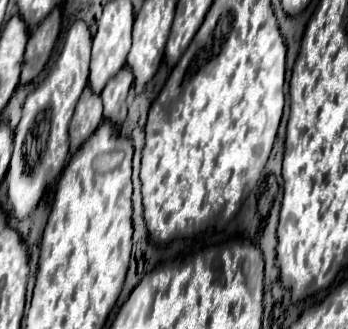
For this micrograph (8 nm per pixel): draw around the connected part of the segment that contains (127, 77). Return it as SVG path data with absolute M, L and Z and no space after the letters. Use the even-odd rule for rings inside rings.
M126 65L122 71L118 71L118 75L114 75L114 79L110 79L110 83L106 83L104 91L100 93L104 101L104 117L112 119L116 125L122 125L126 119L126 95L132 83L134 75Z

